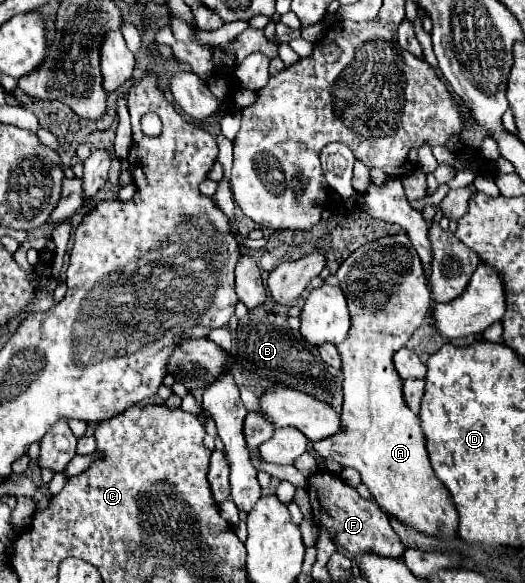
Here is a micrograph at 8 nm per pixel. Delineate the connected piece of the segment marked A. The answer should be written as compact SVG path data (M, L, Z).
M406 233L380 237L364 247L356 249L336 271L340 279L340 289L348 299L348 309L352 317L352 327L348 337L338 345L338 353L342 359L342 373L344 373L344 405L342 405L342 419L344 419L344 433L336 437L314 443L314 451L330 461L340 463L342 467L352 467L360 471L362 483L374 495L374 501L380 509L384 509L390 517L398 519L402 525L434 539L442 539L444 535L456 535L458 531L458 513L454 501L432 473L424 433L418 425L418 415L412 413L402 397L402 381L394 369L392 355L406 345L410 335L424 323L428 309L432 307L432 293L428 289L422 261L410 243Z

